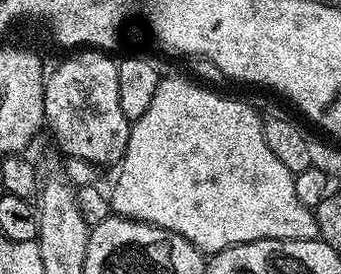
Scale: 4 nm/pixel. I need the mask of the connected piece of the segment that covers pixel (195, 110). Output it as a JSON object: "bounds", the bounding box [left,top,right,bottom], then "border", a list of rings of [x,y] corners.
{"bounds":[110,78,320,257],"border":[[[161,78],[146,113],[142,113],[142,117],[131,124],[126,153],[118,164],[118,170],[120,172],[116,175],[116,184],[113,185],[112,191],[110,190],[111,210],[115,214],[122,216],[123,219],[137,219],[143,223],[152,223],[155,227],[178,233],[186,237],[186,241],[190,241],[208,257],[239,243],[249,243],[259,239],[314,239],[320,233],[313,208],[302,205],[302,201],[298,201],[298,193],[294,193],[295,174],[290,169],[286,169],[286,165],[282,165],[282,161],[278,161],[278,157],[270,153],[270,145],[266,145],[262,115],[259,115],[250,104],[243,103],[240,99],[231,99],[228,95],[207,91],[206,88],[199,87],[198,84],[191,83],[188,79]]]}

